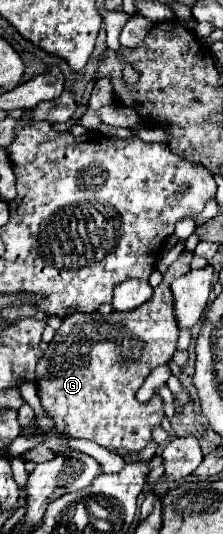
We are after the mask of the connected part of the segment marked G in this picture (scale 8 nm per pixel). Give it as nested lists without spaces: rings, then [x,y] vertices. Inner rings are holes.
[[[183,250],[181,256],[169,266],[163,276],[163,282],[153,290],[149,304],[135,308],[133,312],[117,312],[111,314],[81,314],[75,312],[63,320],[61,328],[55,332],[55,338],[49,342],[43,358],[37,364],[37,392],[43,408],[55,420],[55,434],[49,434],[45,442],[49,448],[59,448],[61,454],[67,452],[67,438],[85,438],[97,442],[99,446],[117,448],[125,452],[139,452],[151,440],[151,430],[161,424],[163,418],[163,400],[153,396],[147,404],[135,400],[135,392],[141,388],[151,368],[165,364],[171,360],[177,350],[177,320],[173,314],[173,294],[171,282],[191,270],[193,252]]]

